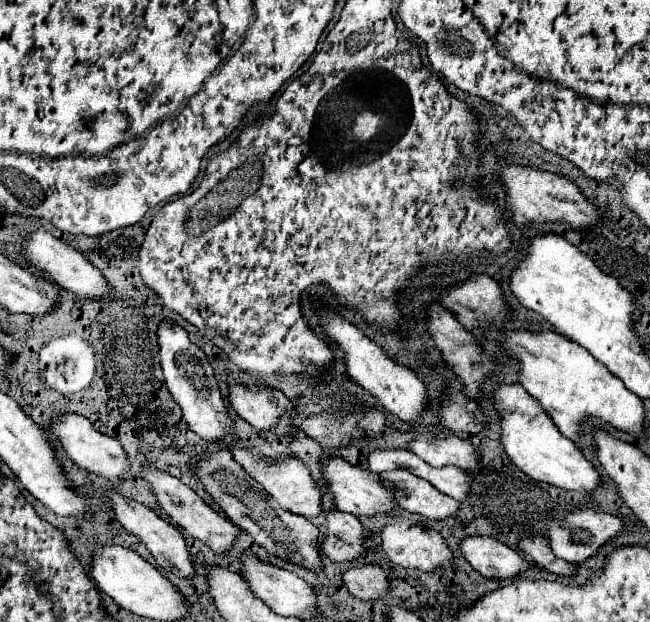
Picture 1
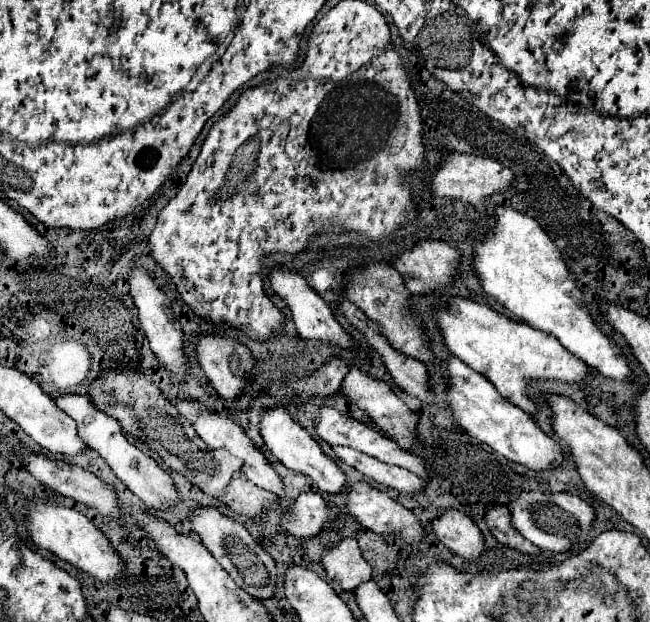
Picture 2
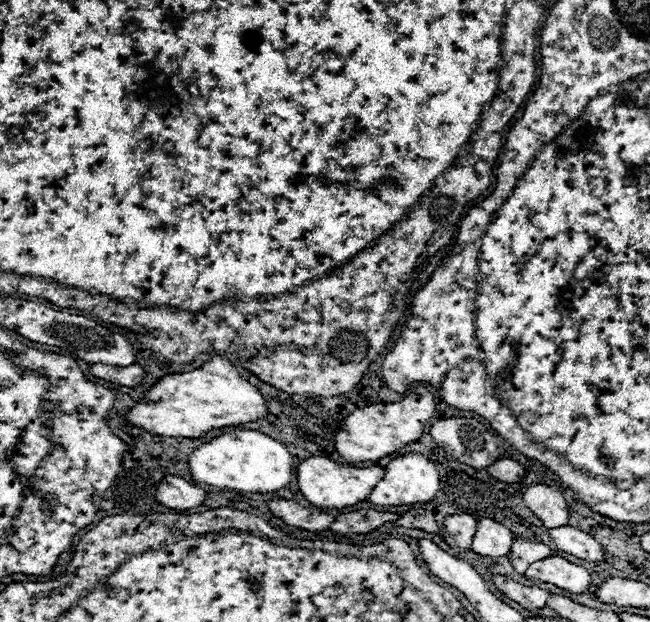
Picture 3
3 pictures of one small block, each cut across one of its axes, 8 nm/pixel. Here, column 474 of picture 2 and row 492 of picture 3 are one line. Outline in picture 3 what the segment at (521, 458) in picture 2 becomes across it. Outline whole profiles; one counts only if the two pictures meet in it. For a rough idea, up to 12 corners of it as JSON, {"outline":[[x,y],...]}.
{"outline":[[422,454],[384,468],[368,500],[376,506],[430,502],[438,468]]}

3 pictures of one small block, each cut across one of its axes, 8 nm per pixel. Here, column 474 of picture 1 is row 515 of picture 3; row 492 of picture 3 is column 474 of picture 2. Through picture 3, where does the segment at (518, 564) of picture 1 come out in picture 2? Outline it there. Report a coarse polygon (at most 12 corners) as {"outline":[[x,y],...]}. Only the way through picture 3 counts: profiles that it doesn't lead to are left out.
{"outline":[[458,510],[432,522],[454,554],[478,560],[486,548],[480,528]]}

